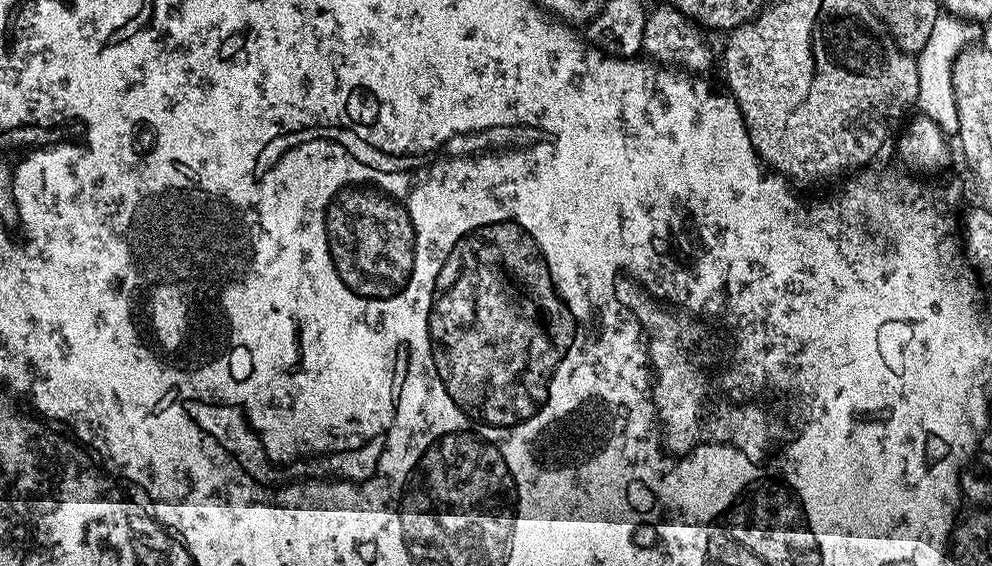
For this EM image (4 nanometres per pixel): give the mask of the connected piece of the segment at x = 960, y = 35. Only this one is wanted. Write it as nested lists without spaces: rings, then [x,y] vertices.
[[[942,14],[934,22],[934,30],[930,30],[930,39],[916,56],[918,66],[918,98],[916,108],[919,115],[930,118],[946,134],[959,133],[958,106],[954,100],[954,62],[963,48],[969,47],[968,35],[973,25],[951,14]]]

